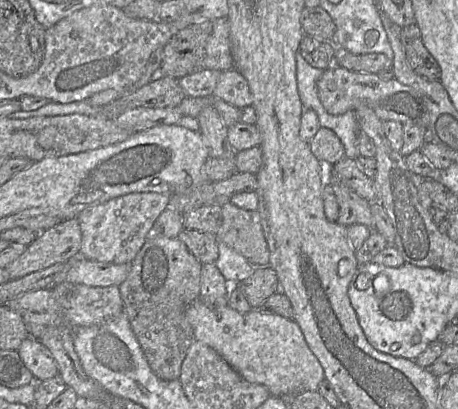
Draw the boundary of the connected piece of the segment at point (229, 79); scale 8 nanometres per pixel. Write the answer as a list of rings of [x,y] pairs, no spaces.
[[[236,68],[220,73],[213,96],[239,109],[253,104],[249,84]]]

